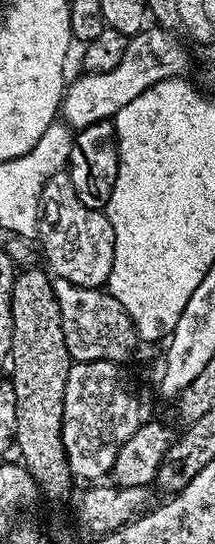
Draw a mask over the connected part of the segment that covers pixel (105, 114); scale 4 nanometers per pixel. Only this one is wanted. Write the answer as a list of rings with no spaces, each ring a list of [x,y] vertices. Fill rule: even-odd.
[[[144,28],[139,34],[127,39],[128,47],[117,66],[102,68],[96,74],[81,73],[77,82],[69,81],[64,91],[62,118],[73,131],[87,131],[95,127],[96,122],[115,119],[117,112],[126,108],[130,100],[142,96],[146,88],[158,84],[167,78],[187,75],[188,54],[184,51],[185,43],[179,42],[175,33],[164,28]]]

